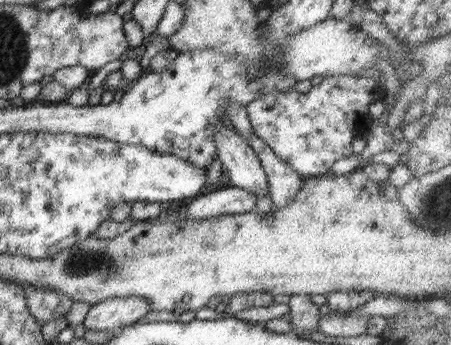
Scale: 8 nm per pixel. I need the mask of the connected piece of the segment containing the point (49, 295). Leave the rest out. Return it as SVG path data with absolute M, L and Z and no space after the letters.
M25 285L25 299L30 314L41 326L66 316L73 304L73 300L66 294L57 293L53 289L39 289L34 285Z

